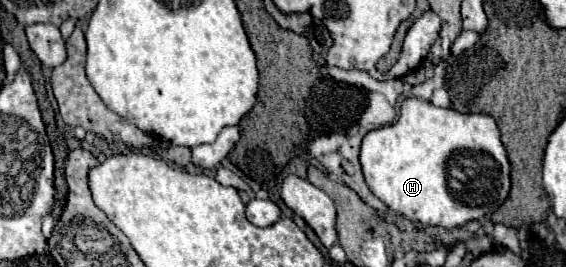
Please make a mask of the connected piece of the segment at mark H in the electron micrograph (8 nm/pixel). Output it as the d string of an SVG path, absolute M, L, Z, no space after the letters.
M406 99L396 123L370 131L362 141L362 171L370 191L402 219L432 227L454 229L492 215L510 193L510 161L500 141L500 131L490 115L464 115L454 109L440 109L424 99Z

